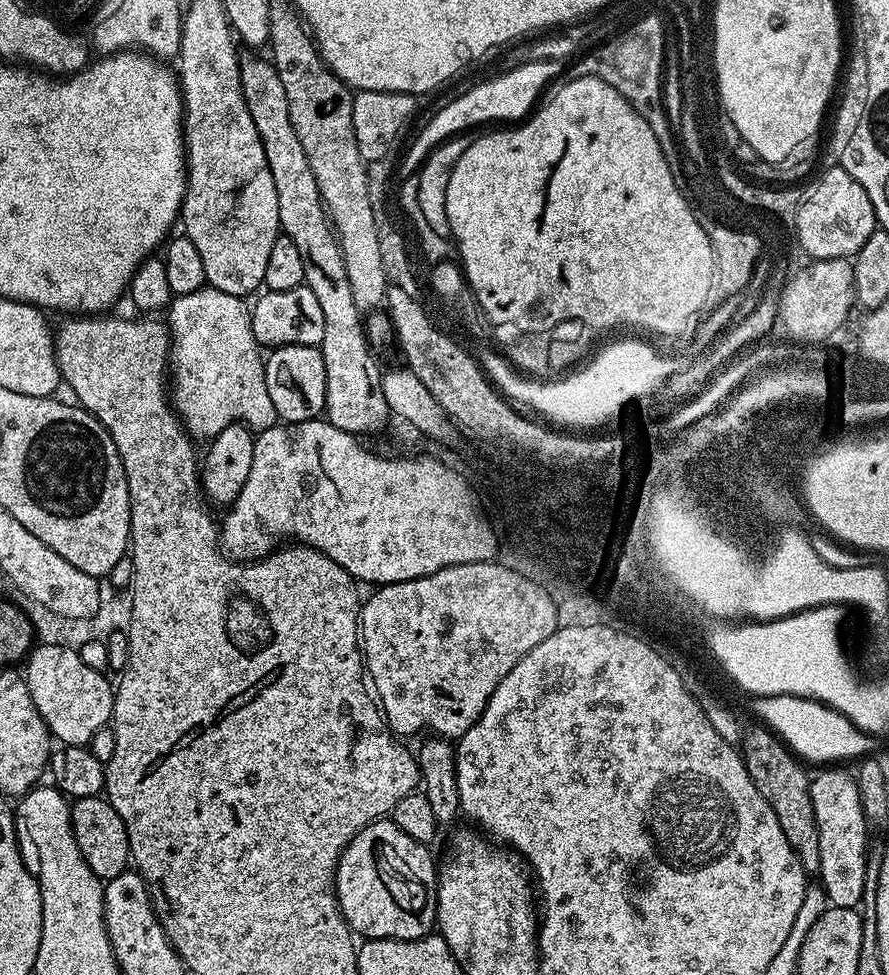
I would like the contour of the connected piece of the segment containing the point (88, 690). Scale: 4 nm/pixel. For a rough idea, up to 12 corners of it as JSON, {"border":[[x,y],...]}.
{"border":[[37,643],[30,698],[64,746],[112,719],[113,681],[79,651]]}

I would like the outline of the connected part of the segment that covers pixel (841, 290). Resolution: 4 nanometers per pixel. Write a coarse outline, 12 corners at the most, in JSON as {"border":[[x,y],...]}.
{"border":[[812,260],[781,294],[778,324],[805,345],[848,320],[852,264]]}

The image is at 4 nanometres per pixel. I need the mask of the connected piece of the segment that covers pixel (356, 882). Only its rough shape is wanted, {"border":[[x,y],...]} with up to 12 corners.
{"border":[[391,818],[344,847],[336,901],[364,940],[436,924],[438,864]]}

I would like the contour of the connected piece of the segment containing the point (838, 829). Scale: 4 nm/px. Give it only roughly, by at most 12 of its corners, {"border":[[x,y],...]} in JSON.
{"border":[[811,777],[818,884],[833,908],[859,909],[869,823],[856,777]]}

